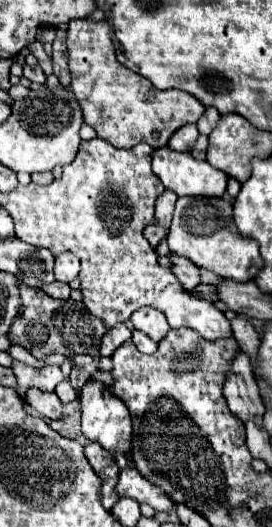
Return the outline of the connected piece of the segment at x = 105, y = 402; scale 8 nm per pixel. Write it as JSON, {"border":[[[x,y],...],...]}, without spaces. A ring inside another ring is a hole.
{"border":[[[89,379],[83,389],[81,389],[81,427],[83,427],[83,435],[89,441],[99,443],[101,447],[105,447],[111,455],[115,453],[127,453],[131,447],[131,415],[129,409],[125,407],[123,401],[119,401],[115,395],[109,393],[109,389],[95,381]]]}

